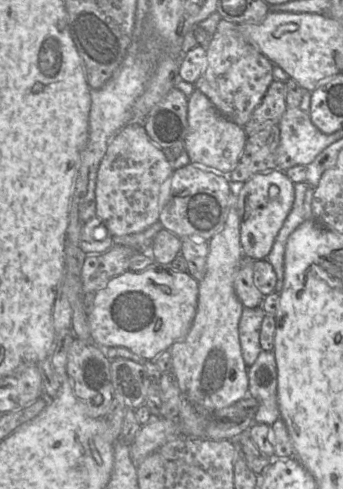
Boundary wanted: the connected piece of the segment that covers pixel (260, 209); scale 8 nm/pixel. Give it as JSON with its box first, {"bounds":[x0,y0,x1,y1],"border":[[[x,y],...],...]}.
{"bounds":[236,169,294,260],"border":[[[273,169],[257,173],[236,189],[240,218],[240,243],[245,258],[264,260],[294,203],[294,183],[285,172]]]}

